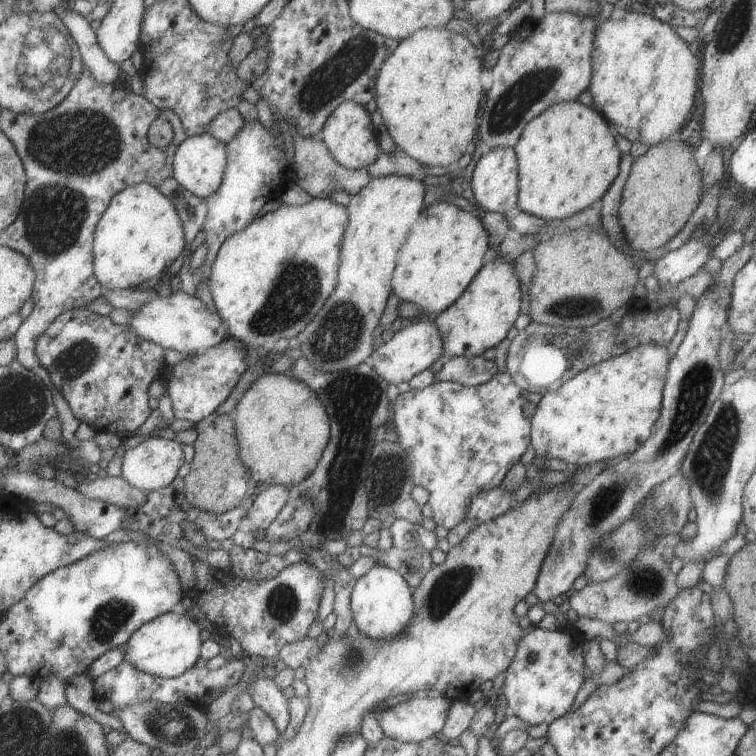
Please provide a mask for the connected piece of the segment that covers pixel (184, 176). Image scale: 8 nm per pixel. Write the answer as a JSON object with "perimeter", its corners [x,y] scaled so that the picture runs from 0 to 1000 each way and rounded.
{"perimeter":[[[276,176],[247,181],[231,198],[229,205],[229,233],[230,241],[238,243],[258,259],[274,262],[292,246],[295,228],[300,217],[300,196],[298,189],[282,183]]]}

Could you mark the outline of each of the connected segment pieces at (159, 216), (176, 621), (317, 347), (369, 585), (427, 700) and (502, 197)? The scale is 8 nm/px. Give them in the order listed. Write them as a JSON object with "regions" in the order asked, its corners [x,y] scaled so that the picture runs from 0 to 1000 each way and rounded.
{"regions":[[[[181,242],[149,258],[123,306],[123,362],[135,382],[202,381],[245,327],[242,299],[224,262],[204,245]]],[[[222,810],[187,825],[163,853],[163,876],[173,878],[181,889],[200,894],[226,897],[239,894],[255,882],[265,869],[266,844],[261,824],[249,812]]],[[[500,233],[488,238],[480,249],[468,257],[459,270],[460,294],[451,312],[448,328],[448,349],[446,349],[446,376],[440,386],[433,392],[419,415],[409,423],[409,429],[396,439],[398,447],[396,463],[414,487],[422,492],[439,493],[467,487],[472,481],[488,478],[493,466],[492,452],[500,450],[493,444],[493,437],[509,413],[512,392],[517,385],[517,366],[526,331],[536,320],[544,299],[550,294],[560,270],[562,245],[554,235],[538,233]]],[[[496,746],[485,758],[470,769],[463,786],[467,833],[475,835],[488,847],[515,847],[538,831],[546,815],[546,779],[528,757]]],[[[545,921],[536,929],[507,939],[499,946],[509,975],[534,983],[553,983],[581,972],[591,950],[594,925]]],[[[652,196],[635,206],[622,245],[636,278],[668,283],[684,271],[685,220],[679,196]]]]}

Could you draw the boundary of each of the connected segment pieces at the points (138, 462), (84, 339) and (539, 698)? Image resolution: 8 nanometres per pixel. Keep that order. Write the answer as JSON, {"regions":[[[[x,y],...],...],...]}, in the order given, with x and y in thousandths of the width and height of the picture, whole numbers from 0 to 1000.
{"regions":[[[[197,577],[160,602],[159,630],[193,651],[224,640],[243,611],[239,589],[209,577]]],[[[97,407],[75,418],[49,446],[46,468],[52,481],[63,492],[70,513],[86,526],[98,553],[106,560],[112,558],[126,571],[138,571],[148,583],[177,577],[177,570],[194,556],[200,548],[194,536],[197,507],[217,497],[222,488],[210,455],[176,442],[167,430],[149,427],[142,417],[114,407]]],[[[704,828],[697,832],[696,837],[684,849],[681,868],[668,885],[664,905],[665,921],[671,927],[673,944],[684,947],[692,955],[697,955],[698,959],[709,960],[716,956],[725,959],[753,940],[766,907],[771,905],[771,886],[774,886],[771,856],[769,852],[759,851],[758,844],[745,833],[724,835]]]]}

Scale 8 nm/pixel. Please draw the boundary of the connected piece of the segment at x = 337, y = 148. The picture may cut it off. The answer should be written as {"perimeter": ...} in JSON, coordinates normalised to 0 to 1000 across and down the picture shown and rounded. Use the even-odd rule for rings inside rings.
{"perimeter":[[[454,134],[433,153],[423,179],[440,212],[459,224],[484,222],[503,202],[497,168],[491,163],[489,149],[481,139],[464,134]]]}

